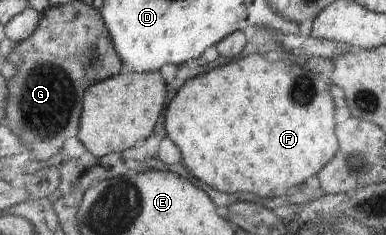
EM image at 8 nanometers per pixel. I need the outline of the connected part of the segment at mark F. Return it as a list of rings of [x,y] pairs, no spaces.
[[[254,53],[185,81],[165,110],[163,128],[180,152],[181,165],[199,182],[217,192],[249,192],[257,198],[277,198],[299,188],[335,156],[338,146],[333,110],[327,84],[319,74],[303,70],[298,62],[271,62]]]

